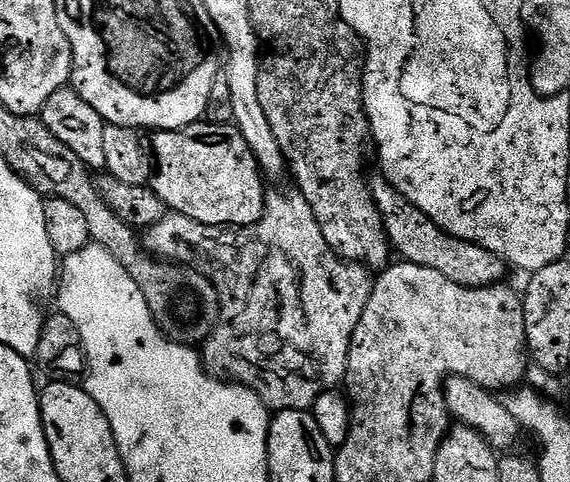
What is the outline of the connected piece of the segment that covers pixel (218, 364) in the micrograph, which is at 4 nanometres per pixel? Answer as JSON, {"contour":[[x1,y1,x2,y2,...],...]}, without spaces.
{"contour":[[300,193,293,194,271,194,262,220,251,227,209,227,183,215,167,213,145,232,146,239,144,235,149,254,162,261,201,268,218,288,222,314,201,348,201,358,211,372,241,383,247,391,255,391,274,413,310,411,324,392,335,390,345,380,352,337,374,288,371,272,361,263,340,258,324,241,308,201]]}

